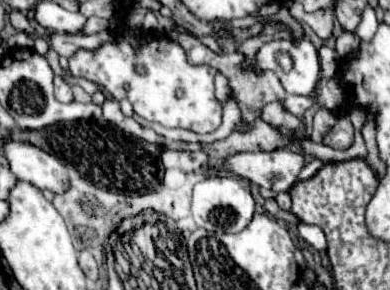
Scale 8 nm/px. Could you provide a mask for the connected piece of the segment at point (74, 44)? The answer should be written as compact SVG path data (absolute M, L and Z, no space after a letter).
M102 31L102 33L96 33L96 35L68 35L68 33L54 33L50 37L50 47L70 59L78 49L98 49L98 45L104 45L106 41L112 41L114 39L114 33L112 31Z

